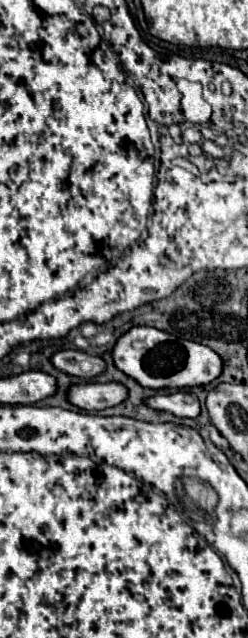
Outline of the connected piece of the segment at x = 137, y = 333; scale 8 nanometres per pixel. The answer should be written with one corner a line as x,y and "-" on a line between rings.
132,327
126,331
112,349
114,365
128,377
136,379
148,389
174,389
174,387
194,387
214,381
222,371
222,359
206,345
196,341
178,339
156,327

